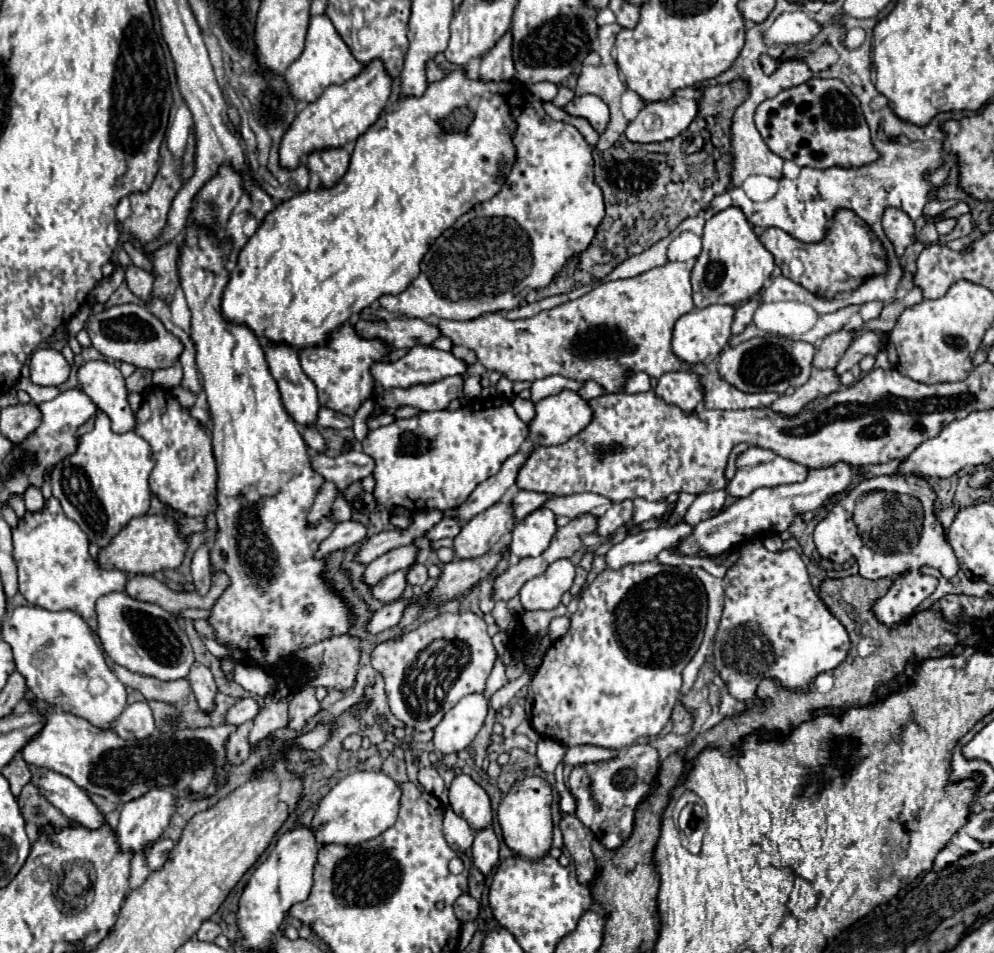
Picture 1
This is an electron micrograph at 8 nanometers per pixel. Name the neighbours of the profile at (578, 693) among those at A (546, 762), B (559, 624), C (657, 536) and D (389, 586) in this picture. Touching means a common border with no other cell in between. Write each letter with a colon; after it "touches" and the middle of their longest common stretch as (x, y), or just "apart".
A: touches (554, 739)
B: touches (566, 631)
C: touches (631, 563)
D: apart

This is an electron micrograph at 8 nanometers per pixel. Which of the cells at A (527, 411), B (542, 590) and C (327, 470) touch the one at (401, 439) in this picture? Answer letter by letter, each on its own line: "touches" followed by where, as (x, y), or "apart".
A: touches (517, 413)
B: apart
C: touches (371, 457)

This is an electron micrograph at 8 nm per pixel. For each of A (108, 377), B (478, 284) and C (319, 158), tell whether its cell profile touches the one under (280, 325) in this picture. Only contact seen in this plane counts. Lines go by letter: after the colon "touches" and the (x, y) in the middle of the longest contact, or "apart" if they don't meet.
A: apart
B: touches (460, 215)
C: touches (341, 176)

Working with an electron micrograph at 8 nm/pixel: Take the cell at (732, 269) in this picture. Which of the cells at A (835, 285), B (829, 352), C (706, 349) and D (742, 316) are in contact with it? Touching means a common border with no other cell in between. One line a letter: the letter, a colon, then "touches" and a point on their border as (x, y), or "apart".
A: touches (768, 250)
B: apart
C: touches (715, 303)
D: touches (746, 301)

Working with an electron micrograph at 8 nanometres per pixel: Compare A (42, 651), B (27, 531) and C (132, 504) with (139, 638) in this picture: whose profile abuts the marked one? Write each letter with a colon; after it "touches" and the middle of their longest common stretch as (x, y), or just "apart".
A: touches (101, 647)
B: touches (95, 606)
C: apart

